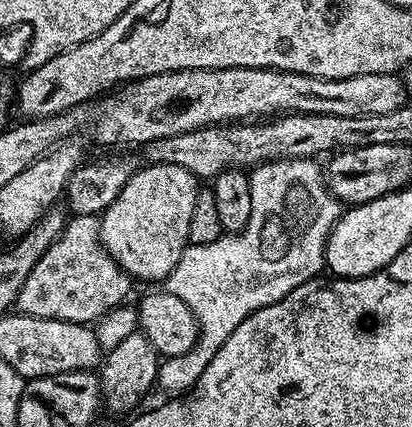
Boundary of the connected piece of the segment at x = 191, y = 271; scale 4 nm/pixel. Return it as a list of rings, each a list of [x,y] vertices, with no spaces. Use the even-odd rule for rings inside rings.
[[[290,157],[284,161],[264,161],[262,165],[254,166],[250,174],[251,194],[253,195],[253,215],[249,223],[239,233],[224,235],[213,243],[200,245],[188,244],[187,249],[177,259],[177,267],[165,282],[166,292],[177,295],[199,324],[199,338],[197,343],[185,355],[168,357],[159,366],[158,388],[163,388],[167,395],[182,395],[201,379],[205,367],[221,351],[221,343],[237,331],[240,323],[245,323],[253,311],[261,311],[261,307],[269,307],[289,291],[301,287],[301,283],[316,280],[319,272],[324,272],[327,256],[327,240],[331,229],[339,222],[341,216],[341,202],[334,197],[327,185],[325,169],[318,160],[309,157]]]

